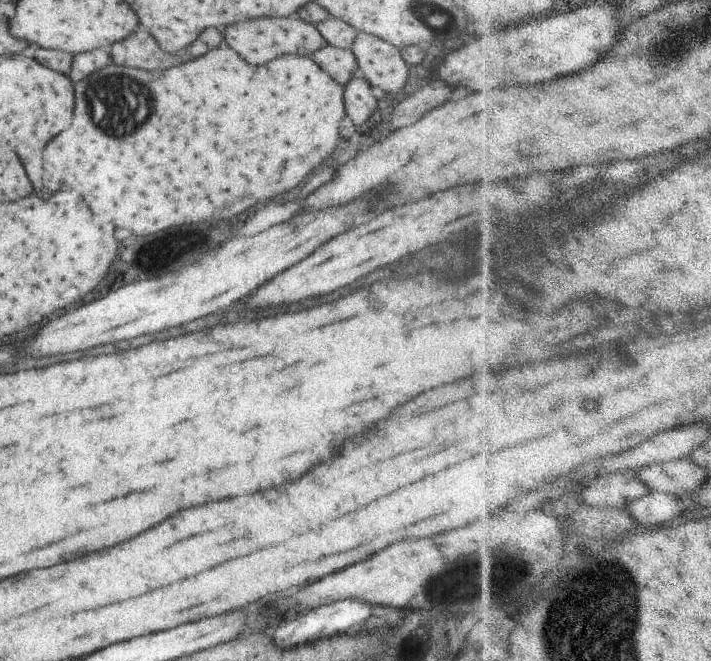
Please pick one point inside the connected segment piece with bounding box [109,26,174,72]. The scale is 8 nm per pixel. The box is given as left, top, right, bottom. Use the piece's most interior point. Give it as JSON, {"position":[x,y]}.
{"position":[139,50]}

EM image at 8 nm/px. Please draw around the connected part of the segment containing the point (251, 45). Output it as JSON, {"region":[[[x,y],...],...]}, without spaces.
{"region":[[[256,18],[248,22],[238,22],[226,28],[224,40],[250,64],[264,64],[282,54],[310,56],[327,45],[326,39],[320,36],[320,32],[308,22],[302,22],[300,18]]]}

